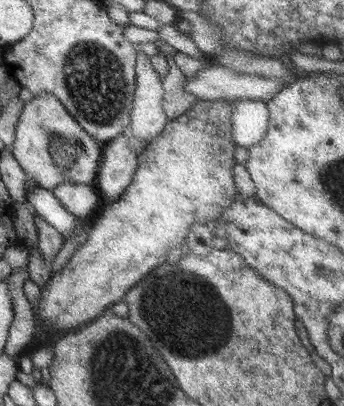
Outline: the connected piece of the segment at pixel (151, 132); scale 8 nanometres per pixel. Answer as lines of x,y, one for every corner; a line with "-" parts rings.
138,51
135,65
136,89
128,127
137,144
154,140
169,122
163,110
164,88
159,76
152,67
151,57

